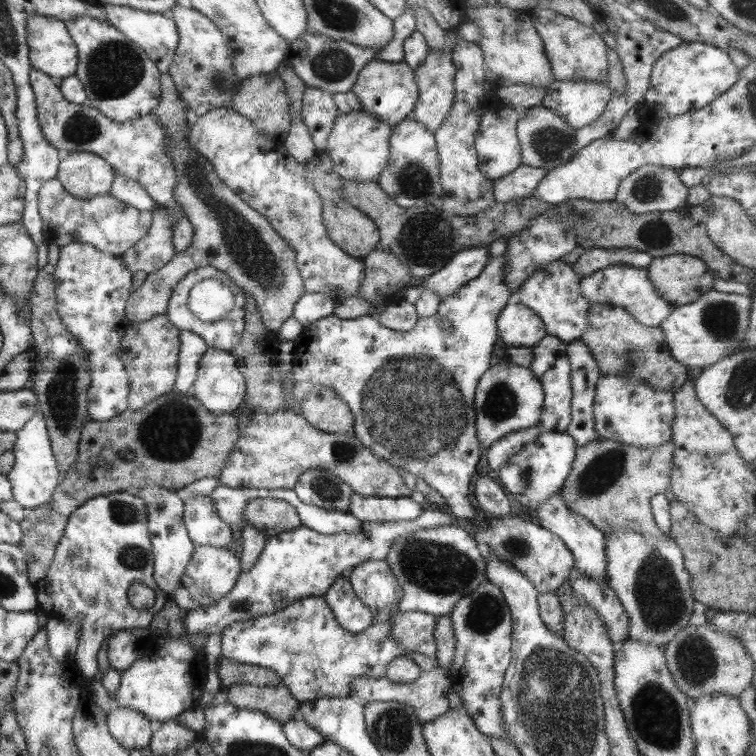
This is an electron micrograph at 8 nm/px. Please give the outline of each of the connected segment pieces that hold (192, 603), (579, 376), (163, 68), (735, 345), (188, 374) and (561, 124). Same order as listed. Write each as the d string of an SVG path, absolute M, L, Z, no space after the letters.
M212 546L196 547L180 580L180 586L170 594L169 598L177 602L177 605L186 612L208 606L226 597L236 585L240 574L242 574L240 556L236 551Z
M580 340L568 343L566 350L571 364L573 390L573 417L566 433L574 438L577 446L586 446L600 437L595 429L593 404L596 385L602 374L596 359Z
M108 4L108 6L102 6L102 8L106 10L107 21L122 32L126 38L142 47L146 54L156 63L161 75L166 75L173 63L179 45L178 27L171 16L164 11L151 13L120 5L110 6Z
M710 289L692 303L673 307L659 326L673 359L687 367L704 368L736 353L747 331L752 303L752 297Z
M180 330L180 353L174 391L193 396L194 381L198 376L200 361L206 355L208 346L197 334Z
M543 105L521 110L517 124L517 138L522 151L521 164L534 168L545 168L547 171L567 163L575 148L575 130L554 110Z

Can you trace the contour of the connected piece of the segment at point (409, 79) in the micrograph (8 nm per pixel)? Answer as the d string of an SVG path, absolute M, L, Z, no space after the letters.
M374 59L360 71L352 92L358 96L363 112L381 119L391 127L402 122L413 113L419 98L419 88L415 80L415 70L406 65L406 62L387 62Z

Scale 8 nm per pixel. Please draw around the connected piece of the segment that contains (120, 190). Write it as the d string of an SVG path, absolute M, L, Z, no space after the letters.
M116 175L109 194L127 206L132 206L140 211L153 212L154 206L156 206L146 189L139 182L127 176Z

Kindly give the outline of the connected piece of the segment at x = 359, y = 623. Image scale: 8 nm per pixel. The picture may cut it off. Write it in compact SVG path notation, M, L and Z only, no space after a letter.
M339 577L323 596L342 629L358 634L370 627L375 614L358 599L349 580Z

